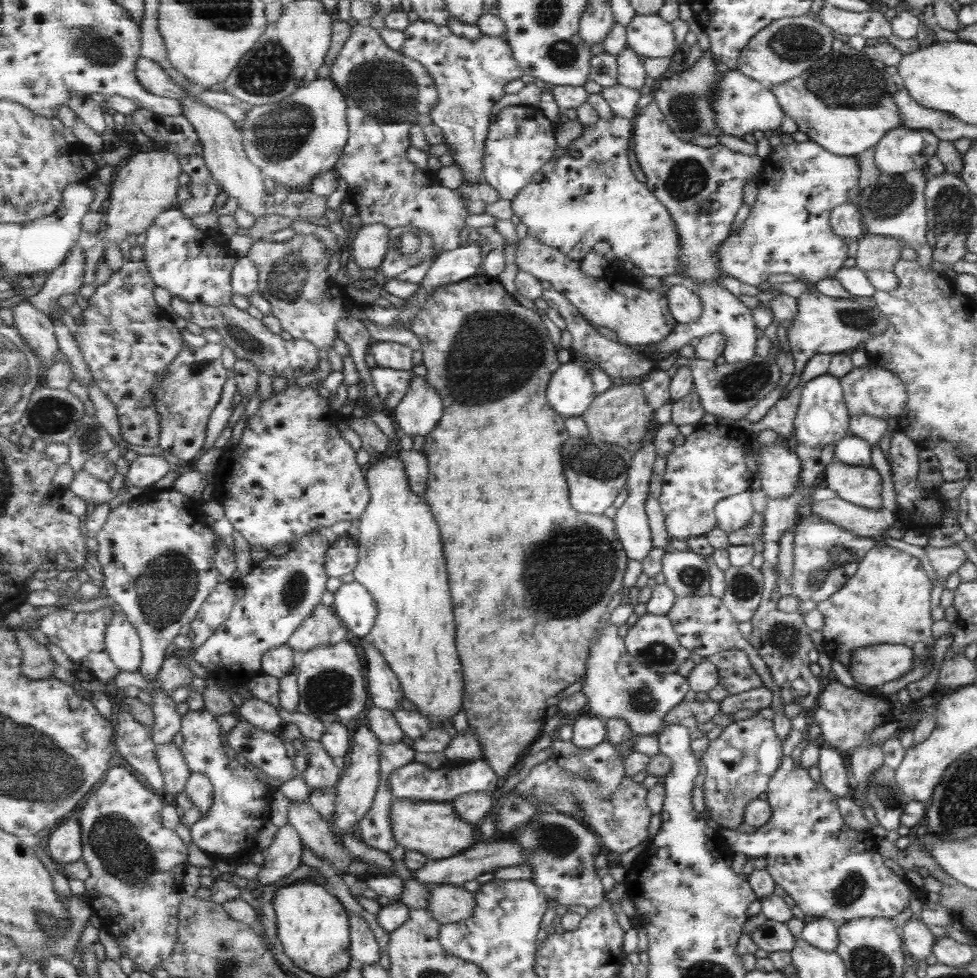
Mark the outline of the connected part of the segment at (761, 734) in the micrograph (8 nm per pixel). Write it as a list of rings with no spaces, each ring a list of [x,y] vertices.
[[[753,714],[724,727],[720,736],[709,745],[701,758],[702,771],[706,775],[702,786],[706,814],[717,827],[736,829],[744,822],[749,802],[767,791],[770,778],[785,756],[783,744],[776,735],[772,720]]]

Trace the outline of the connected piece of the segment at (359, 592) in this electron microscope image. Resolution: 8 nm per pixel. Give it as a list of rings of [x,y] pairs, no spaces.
[[[358,580],[342,584],[335,592],[333,607],[344,619],[344,624],[358,637],[372,634],[380,614],[376,596]]]

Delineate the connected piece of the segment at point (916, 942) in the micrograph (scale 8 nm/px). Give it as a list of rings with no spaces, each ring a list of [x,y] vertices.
[[[912,917],[900,930],[902,930],[902,948],[910,952],[914,959],[926,960],[932,954],[932,946],[936,944],[936,939],[924,923]]]

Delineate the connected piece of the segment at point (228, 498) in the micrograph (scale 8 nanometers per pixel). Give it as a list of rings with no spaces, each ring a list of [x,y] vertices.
[[[296,383],[283,393],[274,392],[258,414],[250,418],[240,444],[225,450],[222,464],[215,472],[215,498],[226,507],[227,517],[234,521],[253,549],[271,552],[280,545],[292,544],[338,522],[360,519],[372,503],[367,474],[362,470],[362,464],[358,464],[356,450],[338,428],[341,414],[332,410],[328,399],[320,398],[318,389]]]

